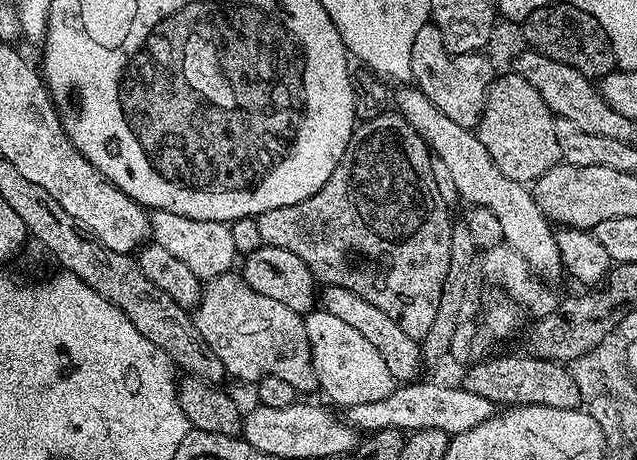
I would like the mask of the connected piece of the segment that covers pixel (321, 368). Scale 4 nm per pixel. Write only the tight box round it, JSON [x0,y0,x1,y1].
[305,311,397,406]

